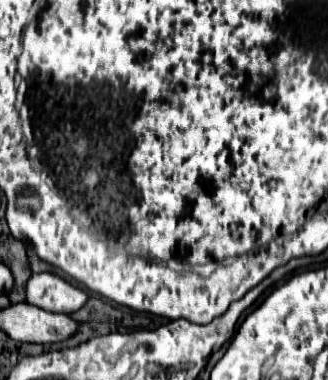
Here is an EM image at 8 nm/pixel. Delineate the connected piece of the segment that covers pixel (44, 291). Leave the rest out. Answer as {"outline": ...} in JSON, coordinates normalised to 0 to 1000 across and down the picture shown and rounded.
{"outline":[[[146,716],[104,721],[85,742],[79,774],[85,774],[79,789],[91,800],[110,800],[116,811],[134,811],[146,821],[189,821],[189,826],[220,826],[244,816],[268,789],[268,774],[256,763]]]}

